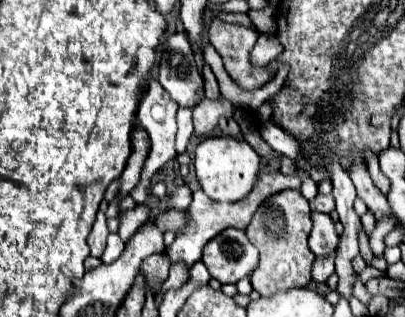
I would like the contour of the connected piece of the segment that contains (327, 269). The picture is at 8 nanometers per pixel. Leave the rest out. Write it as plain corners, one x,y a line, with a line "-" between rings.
332,251
326,257
316,257
314,267
312,267
312,279
326,281
334,273
334,259
336,259
336,251

